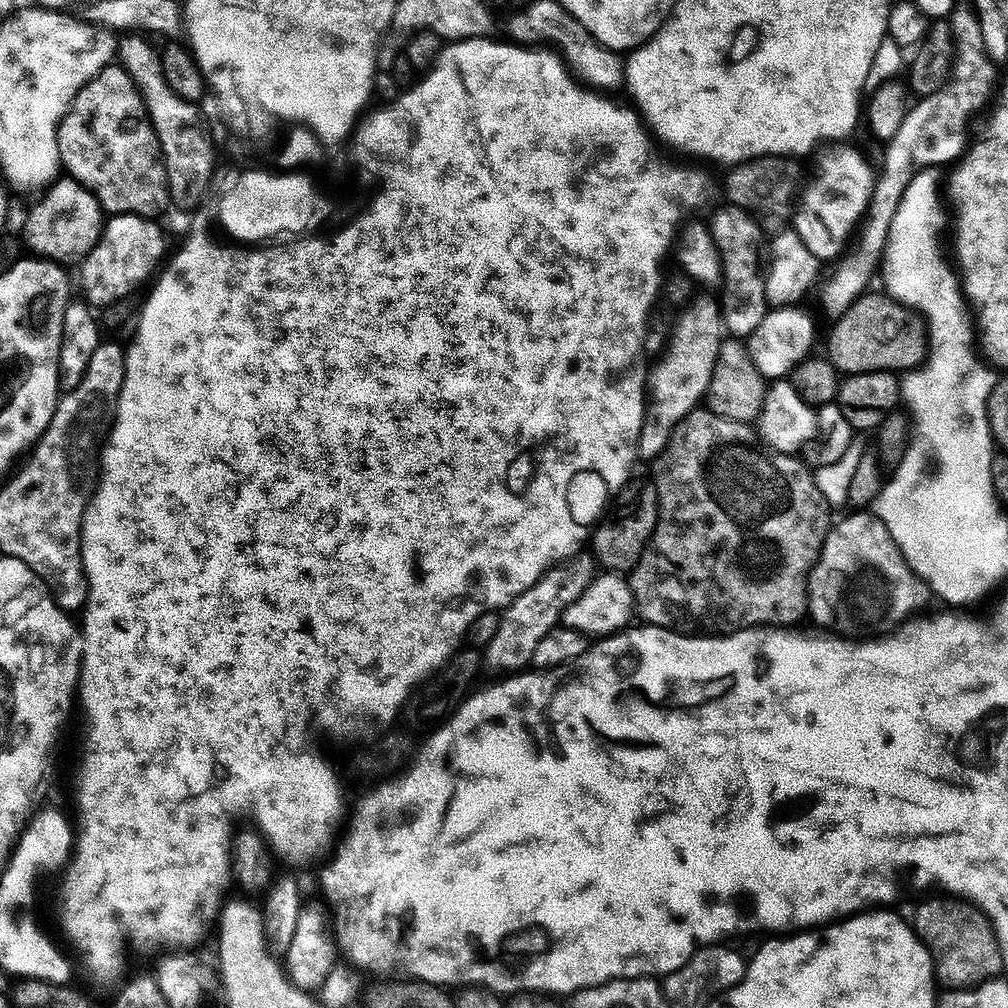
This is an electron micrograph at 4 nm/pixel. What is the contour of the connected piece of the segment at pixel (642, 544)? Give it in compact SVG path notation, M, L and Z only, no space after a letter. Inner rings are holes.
M651 479L635 480L625 483L620 489L610 511L597 523L590 536L590 548L592 544L590 552L595 563L600 566L605 564L605 569L617 574L627 573L635 567L648 545L652 531L656 529L658 518L656 488Z

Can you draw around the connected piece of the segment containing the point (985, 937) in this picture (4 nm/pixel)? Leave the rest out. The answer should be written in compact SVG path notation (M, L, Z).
M939 894L924 900L916 908L914 932L921 944L928 947L930 963L936 968L936 979L945 989L975 988L984 980L1001 975L998 933L992 928L975 903L952 894Z

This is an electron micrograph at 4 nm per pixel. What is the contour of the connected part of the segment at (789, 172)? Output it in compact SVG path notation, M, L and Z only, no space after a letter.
M754 156L745 159L743 164L735 165L732 172L724 180L724 192L728 195L727 203L734 208L741 208L743 212L750 212L757 217L769 216L768 221L763 221L762 228L765 233L776 234L781 231L782 225L776 220L788 220L792 216L794 201L788 197L790 190L799 193L802 188L800 183L800 168L795 159L786 156Z

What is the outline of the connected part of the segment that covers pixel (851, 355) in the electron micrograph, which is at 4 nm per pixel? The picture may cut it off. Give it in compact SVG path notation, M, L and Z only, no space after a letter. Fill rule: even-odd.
M861 294L844 313L835 317L836 325L828 338L827 359L831 360L837 372L853 376L859 372L895 372L916 370L925 363L930 348L930 336L926 331L926 321L919 312L908 307L907 303L893 300L887 294L868 296Z

